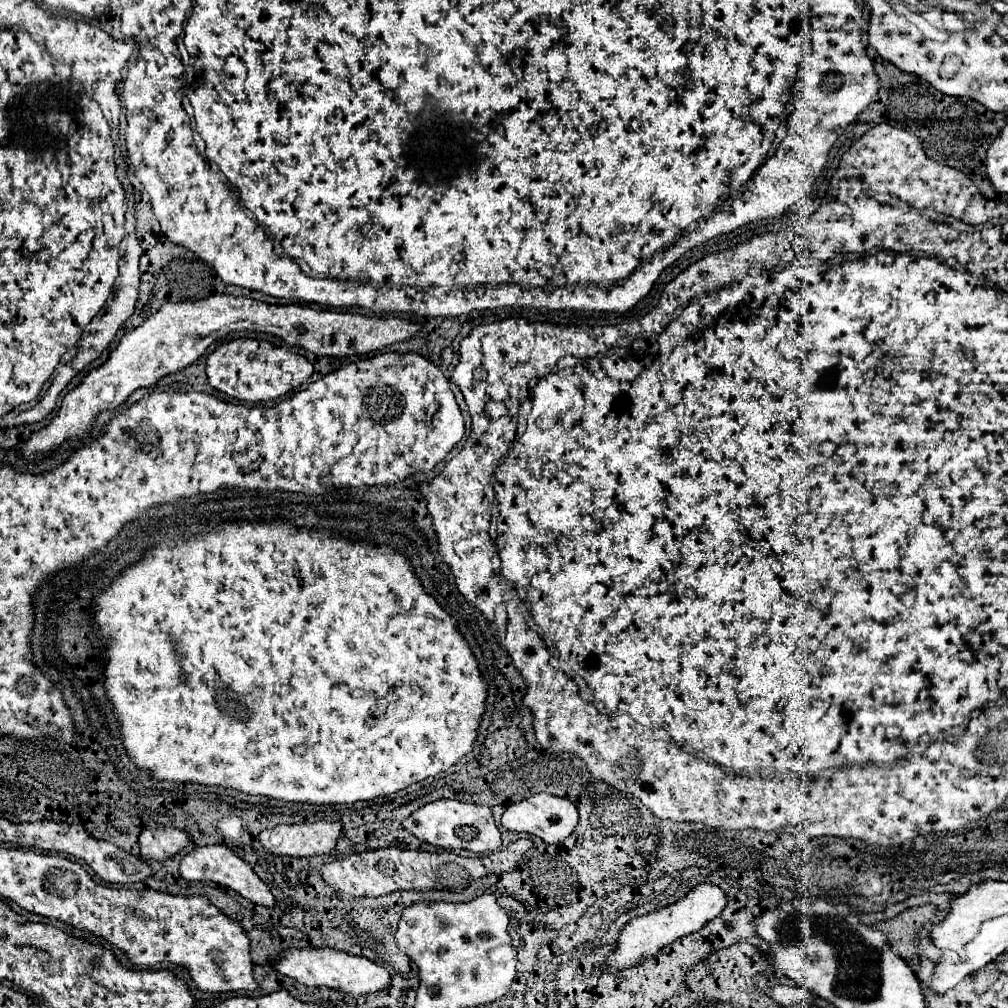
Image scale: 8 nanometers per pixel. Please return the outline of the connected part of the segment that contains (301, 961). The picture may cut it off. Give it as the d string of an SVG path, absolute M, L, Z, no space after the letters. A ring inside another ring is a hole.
M294 949L274 961L274 969L282 975L292 977L298 983L312 987L328 987L334 991L348 993L352 997L386 991L390 987L390 975L384 967L368 961L366 957L356 957L336 949Z

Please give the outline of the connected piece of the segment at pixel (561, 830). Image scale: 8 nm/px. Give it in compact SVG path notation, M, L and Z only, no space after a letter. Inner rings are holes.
M538 793L538 795L532 795L528 799L524 799L524 801L518 801L518 803L510 805L502 815L502 825L508 831L536 835L536 837L544 839L546 843L560 843L576 829L578 809L568 799L560 799L560 797L554 797L554 795L548 795L548 793Z

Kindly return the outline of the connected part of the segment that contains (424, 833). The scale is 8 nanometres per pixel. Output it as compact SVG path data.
M440 799L432 801L418 811L414 811L404 823L404 829L416 835L420 841L426 841L434 847L444 847L444 849L466 849L472 853L486 853L486 851L498 851L502 841L500 841L500 831L494 823L492 809L486 805L476 805L476 803L464 803L460 799Z

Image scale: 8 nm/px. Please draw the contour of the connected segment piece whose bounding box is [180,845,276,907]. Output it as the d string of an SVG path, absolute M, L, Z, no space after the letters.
M208 845L208 847L196 847L192 849L188 855L182 857L180 863L180 875L186 881L214 881L218 885L226 885L230 889L234 889L236 893L240 893L242 897L246 897L248 901L256 903L256 905L264 905L264 907L274 907L276 899L272 895L272 891L268 889L268 885L252 871L252 867L242 861L238 855L234 855L228 847L224 845Z

